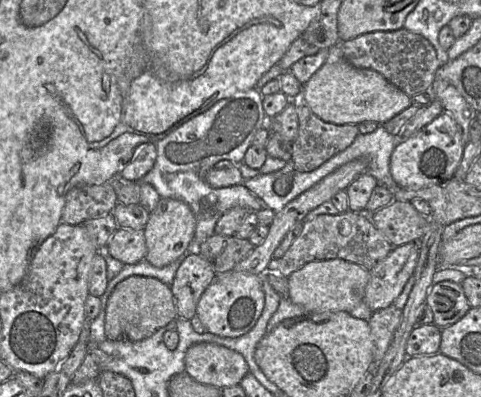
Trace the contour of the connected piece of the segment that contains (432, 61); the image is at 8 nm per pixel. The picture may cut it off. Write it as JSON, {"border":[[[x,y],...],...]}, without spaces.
{"border":[[[404,28],[396,31],[375,31],[341,43],[344,58],[354,67],[372,69],[407,95],[414,96],[431,88],[440,68],[437,54],[423,36]]]}

